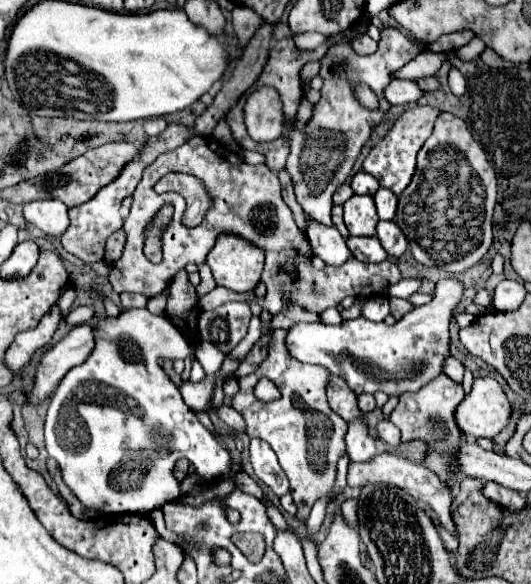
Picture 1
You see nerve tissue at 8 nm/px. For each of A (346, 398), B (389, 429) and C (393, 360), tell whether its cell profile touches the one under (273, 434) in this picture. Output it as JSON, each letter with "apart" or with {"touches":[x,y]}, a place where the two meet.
{"A":{"touches":[331,406]},"B":"apart","C":{"touches":[302,361]}}

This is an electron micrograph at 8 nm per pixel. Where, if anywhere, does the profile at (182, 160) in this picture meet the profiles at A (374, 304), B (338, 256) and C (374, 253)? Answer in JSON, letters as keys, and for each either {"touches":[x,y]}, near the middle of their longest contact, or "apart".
{"A":{"touches":[374,297]},"B":{"touches":[309,243]},"C":{"touches":[366,261]}}

